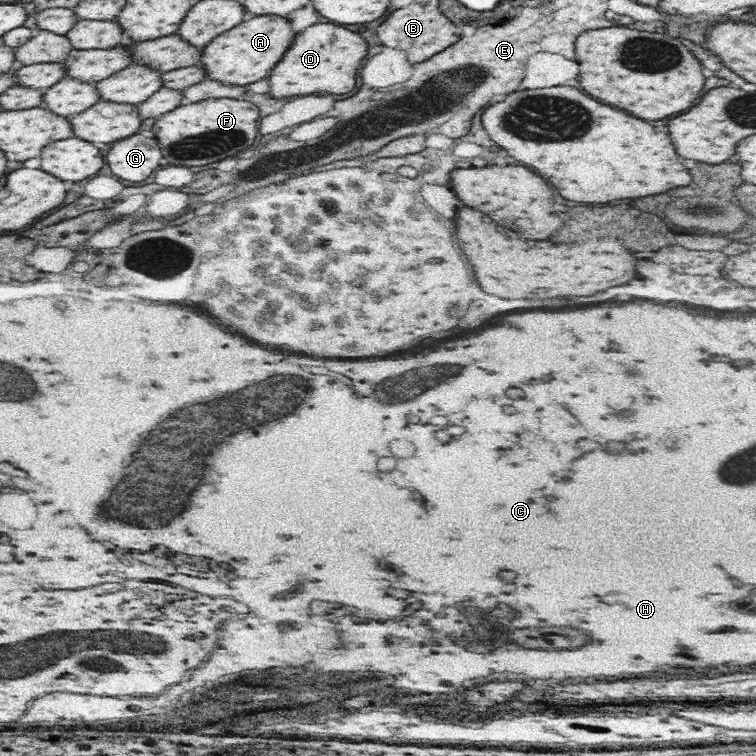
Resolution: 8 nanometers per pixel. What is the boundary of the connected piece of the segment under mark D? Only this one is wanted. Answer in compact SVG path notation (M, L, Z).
M338 23L313 24L298 33L292 46L269 74L269 95L290 98L310 94L346 94L354 89L358 68L368 53L368 44Z

